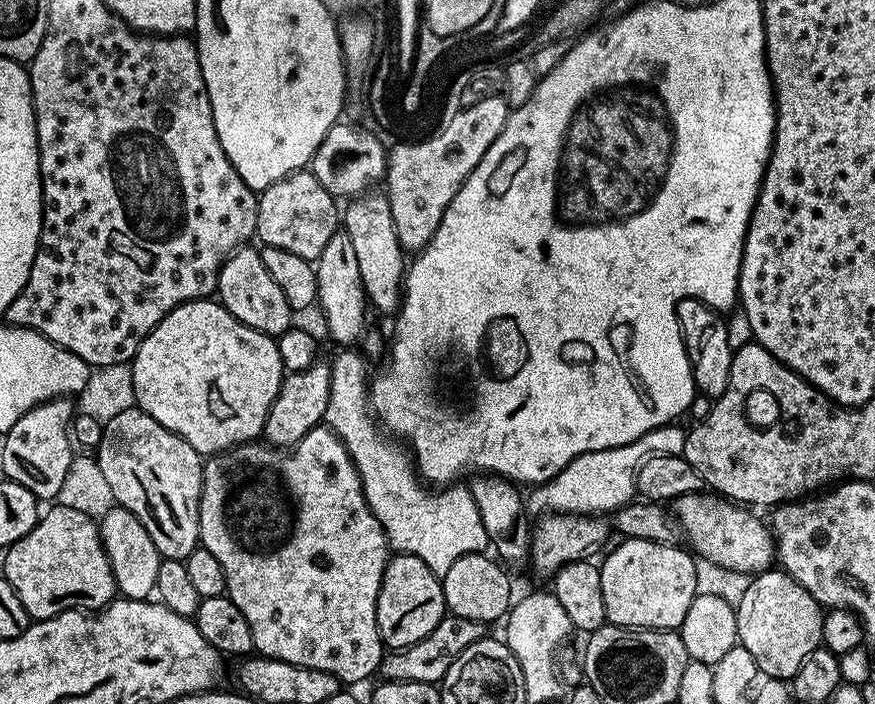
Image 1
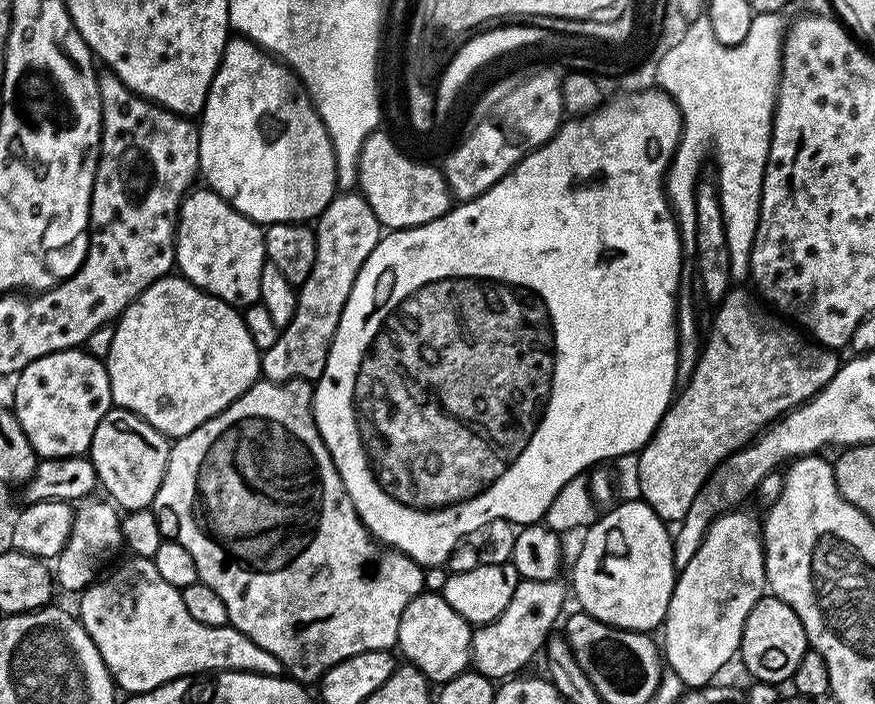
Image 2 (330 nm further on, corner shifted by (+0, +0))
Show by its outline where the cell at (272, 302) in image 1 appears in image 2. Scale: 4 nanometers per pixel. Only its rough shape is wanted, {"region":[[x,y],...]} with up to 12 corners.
{"region":[[211,188],[176,217],[179,275],[237,310],[260,303],[264,228]]}

